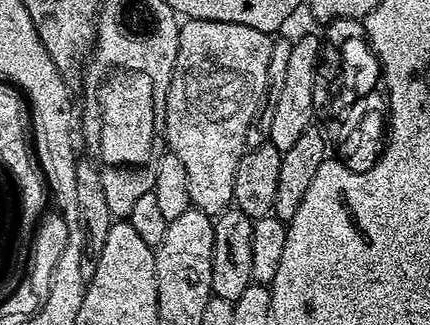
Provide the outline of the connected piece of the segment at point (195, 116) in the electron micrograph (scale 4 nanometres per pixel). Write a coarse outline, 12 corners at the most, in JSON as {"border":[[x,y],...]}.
{"border":[[187,19],[164,137],[191,205],[234,202],[271,33]]}

